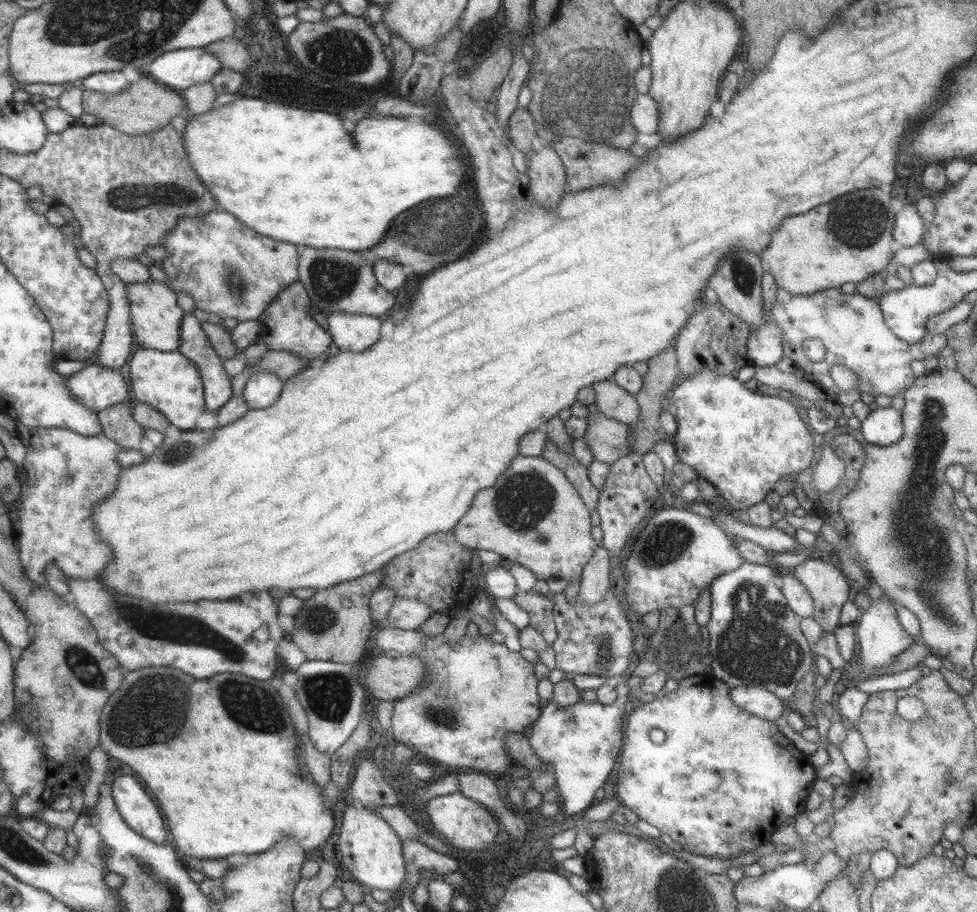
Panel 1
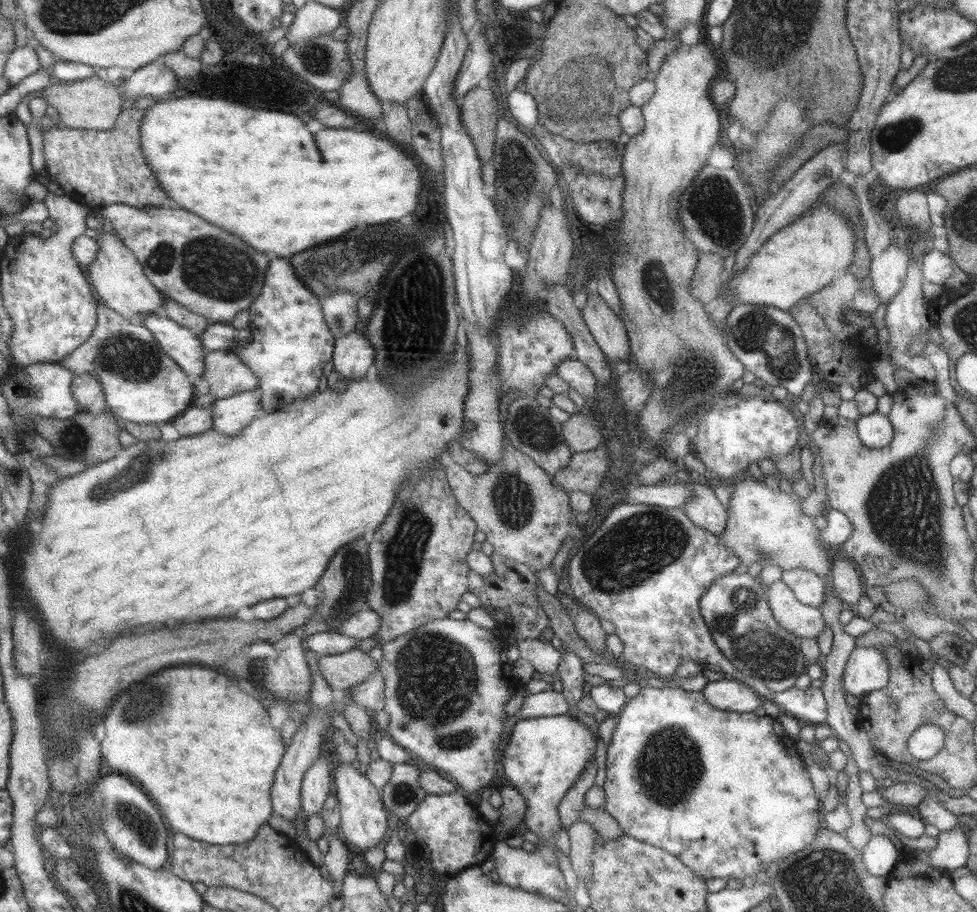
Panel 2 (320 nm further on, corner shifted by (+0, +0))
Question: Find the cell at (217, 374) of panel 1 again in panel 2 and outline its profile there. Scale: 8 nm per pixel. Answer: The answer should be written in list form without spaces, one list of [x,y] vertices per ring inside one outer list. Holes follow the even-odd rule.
[[[163,312],[147,316],[143,325],[155,334],[156,340],[188,374],[201,378],[206,369],[207,350],[202,336],[171,320]]]

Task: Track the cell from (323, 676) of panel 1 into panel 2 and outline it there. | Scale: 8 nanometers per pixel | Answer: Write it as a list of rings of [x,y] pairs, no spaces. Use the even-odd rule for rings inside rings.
[[[325,757],[318,758],[303,775],[300,786],[301,809],[307,815],[317,814],[330,795],[332,778],[329,776],[329,763]]]

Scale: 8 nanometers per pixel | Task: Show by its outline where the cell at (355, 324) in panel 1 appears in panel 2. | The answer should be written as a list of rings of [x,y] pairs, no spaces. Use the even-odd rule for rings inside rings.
[[[357,332],[335,339],[331,362],[333,371],[351,380],[365,376],[373,364],[373,347]]]

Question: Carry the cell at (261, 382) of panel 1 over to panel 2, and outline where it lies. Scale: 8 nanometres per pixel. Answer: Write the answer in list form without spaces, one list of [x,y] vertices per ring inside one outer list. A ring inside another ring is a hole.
[[[245,391],[215,399],[211,404],[213,411],[213,430],[225,436],[235,436],[260,414],[257,392]]]

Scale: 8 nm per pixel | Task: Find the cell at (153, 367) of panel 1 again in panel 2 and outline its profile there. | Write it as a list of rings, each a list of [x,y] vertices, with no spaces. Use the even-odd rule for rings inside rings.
[[[98,299],[98,324],[91,338],[76,348],[70,355],[60,360],[61,366],[68,368],[77,377],[86,372],[94,374],[106,392],[108,411],[121,421],[163,424],[172,423],[189,407],[193,406],[195,386],[189,380],[188,372],[156,340],[155,334],[142,324],[132,323],[126,316],[111,308],[103,299]]]

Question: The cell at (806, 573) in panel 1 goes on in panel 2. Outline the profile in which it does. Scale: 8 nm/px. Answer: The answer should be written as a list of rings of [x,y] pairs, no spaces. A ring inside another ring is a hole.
[[[804,568],[783,570],[780,580],[793,591],[795,598],[801,604],[818,608],[824,601],[823,585],[825,581]]]

